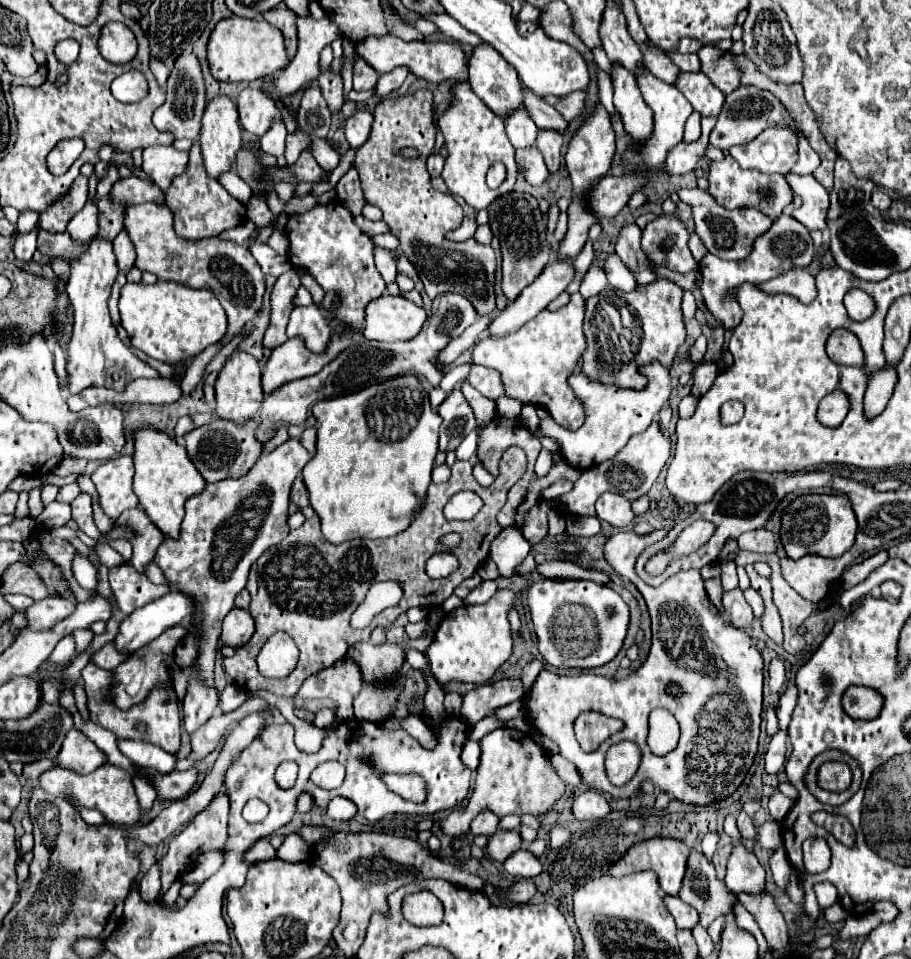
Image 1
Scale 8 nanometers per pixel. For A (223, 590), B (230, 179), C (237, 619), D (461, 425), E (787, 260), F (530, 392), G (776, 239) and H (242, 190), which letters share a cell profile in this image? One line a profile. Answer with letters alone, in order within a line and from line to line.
A
B H
C
D
E G
F

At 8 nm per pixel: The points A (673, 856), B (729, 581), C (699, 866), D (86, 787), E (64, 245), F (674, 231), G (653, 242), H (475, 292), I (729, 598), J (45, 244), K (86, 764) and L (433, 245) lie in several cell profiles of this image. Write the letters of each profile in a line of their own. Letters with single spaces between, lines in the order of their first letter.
A
B
C
D
E J
F G
H L
I
K

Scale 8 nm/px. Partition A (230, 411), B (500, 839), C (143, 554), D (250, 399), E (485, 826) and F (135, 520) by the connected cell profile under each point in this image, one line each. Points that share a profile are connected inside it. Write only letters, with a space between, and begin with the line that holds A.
A D
B
C F
E

